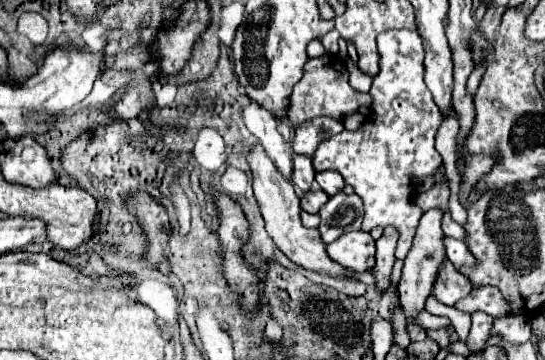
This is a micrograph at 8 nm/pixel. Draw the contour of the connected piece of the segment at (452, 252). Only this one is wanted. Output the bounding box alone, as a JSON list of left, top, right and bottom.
[444,237,474,267]

